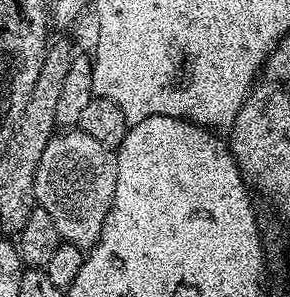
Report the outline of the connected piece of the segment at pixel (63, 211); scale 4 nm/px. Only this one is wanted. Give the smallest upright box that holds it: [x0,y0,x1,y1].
[35,128,117,252]

